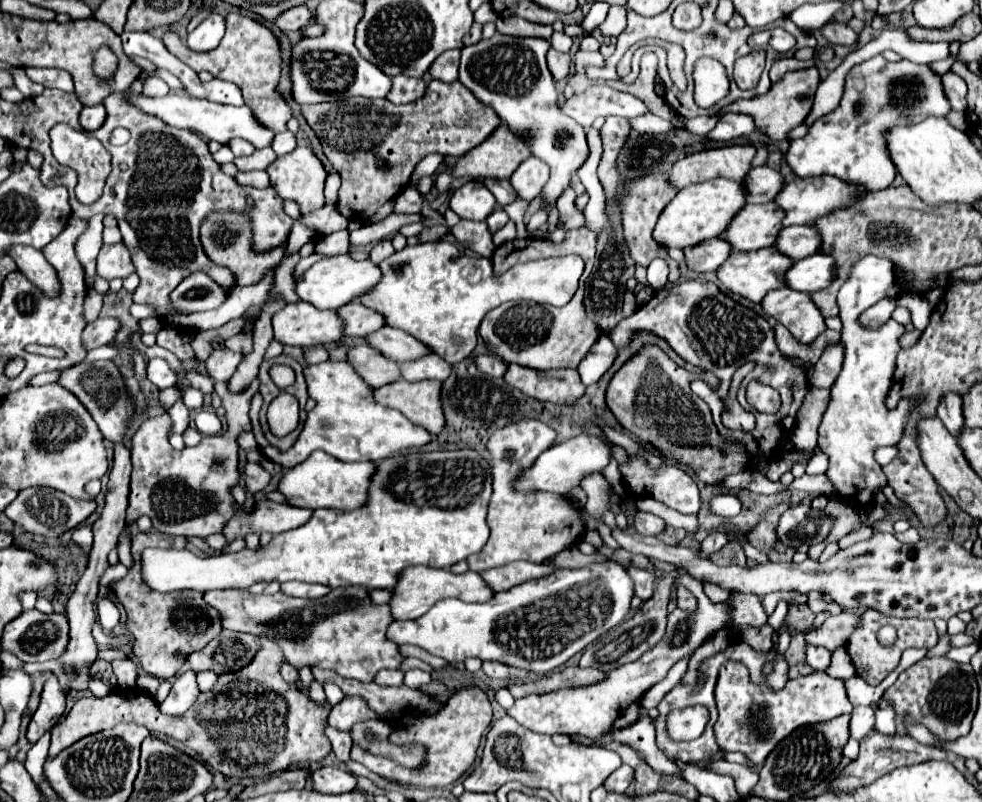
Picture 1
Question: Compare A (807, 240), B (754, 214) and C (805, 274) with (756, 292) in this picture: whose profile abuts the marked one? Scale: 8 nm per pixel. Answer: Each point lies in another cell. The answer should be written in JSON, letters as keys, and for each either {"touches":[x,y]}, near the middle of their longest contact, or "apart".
{"A":{"touches":[784,254]},"B":{"touches":[753,251]},"C":{"touches":[786,273]}}

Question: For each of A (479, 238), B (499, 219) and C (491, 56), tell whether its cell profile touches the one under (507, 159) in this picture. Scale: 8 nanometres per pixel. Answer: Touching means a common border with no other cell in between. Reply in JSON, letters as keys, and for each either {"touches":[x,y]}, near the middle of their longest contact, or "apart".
{"A":"apart","B":"apart","C":{"touches":[518,136]}}

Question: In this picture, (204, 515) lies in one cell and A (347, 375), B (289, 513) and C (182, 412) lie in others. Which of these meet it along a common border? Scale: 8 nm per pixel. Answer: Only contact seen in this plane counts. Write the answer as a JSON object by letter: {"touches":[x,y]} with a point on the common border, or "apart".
{"A":{"touches":[249,410]},"B":{"touches":[230,519]},"C":{"touches":[171,420]}}

